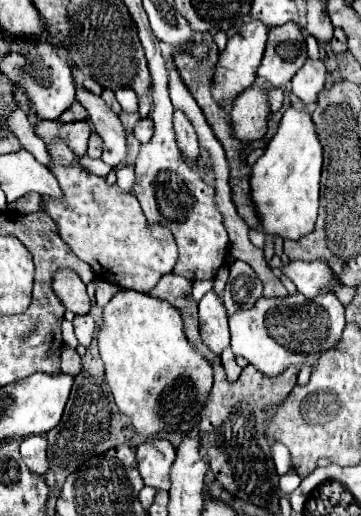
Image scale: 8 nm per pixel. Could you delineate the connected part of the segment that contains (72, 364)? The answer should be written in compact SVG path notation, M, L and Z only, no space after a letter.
M64 346L60 358L62 358L62 372L72 374L72 376L76 376L80 372L80 356L78 356L78 352L74 348Z

